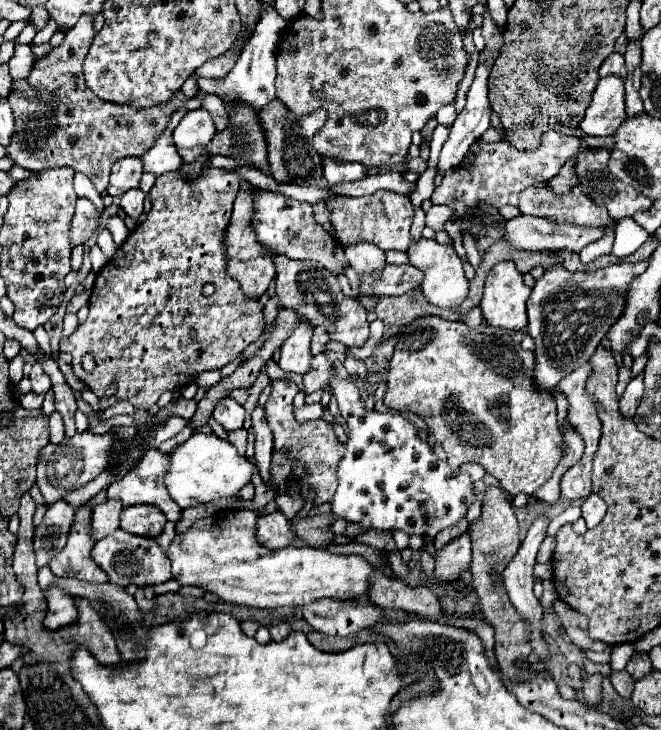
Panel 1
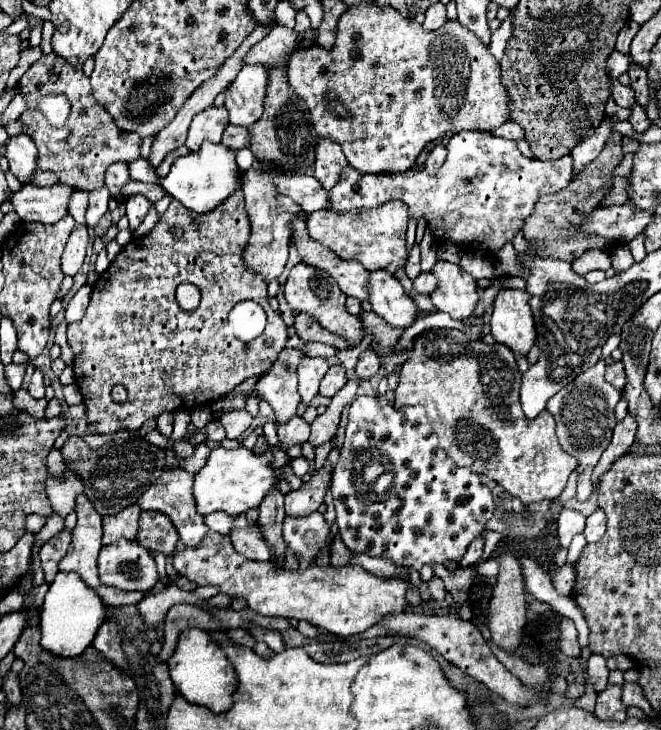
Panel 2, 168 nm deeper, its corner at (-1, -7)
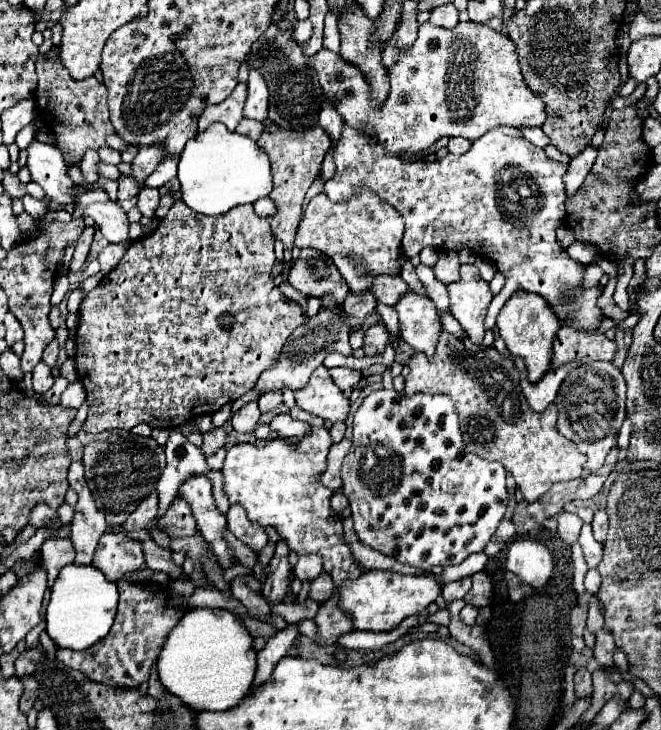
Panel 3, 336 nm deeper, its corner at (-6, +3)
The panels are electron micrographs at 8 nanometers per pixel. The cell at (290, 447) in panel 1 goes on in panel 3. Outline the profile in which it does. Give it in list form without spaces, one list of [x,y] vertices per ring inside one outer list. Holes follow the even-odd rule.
[[[321,297],[319,313],[291,333],[291,337],[287,339],[287,343],[283,347],[283,355],[281,355],[279,363],[259,377],[255,389],[259,389],[261,393],[273,391],[273,389],[283,389],[283,387],[291,387],[293,391],[299,391],[299,389],[303,389],[307,385],[311,373],[319,365],[323,365],[323,359],[329,353],[337,351],[341,355],[351,355],[351,351],[353,351],[351,345],[349,345],[351,327],[343,325],[343,321],[339,321],[339,313],[341,313],[341,305],[335,299]],[[331,309],[335,309],[335,317],[331,317]]]

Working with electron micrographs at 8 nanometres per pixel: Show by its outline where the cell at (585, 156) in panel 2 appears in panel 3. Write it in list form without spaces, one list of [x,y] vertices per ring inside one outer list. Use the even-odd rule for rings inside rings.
[[[589,145],[589,147],[585,147],[583,153],[579,153],[577,157],[571,159],[569,169],[565,173],[565,193],[567,195],[577,193],[577,189],[583,185],[585,175],[591,171],[591,167],[595,163],[595,157],[597,157],[597,149],[593,149]]]

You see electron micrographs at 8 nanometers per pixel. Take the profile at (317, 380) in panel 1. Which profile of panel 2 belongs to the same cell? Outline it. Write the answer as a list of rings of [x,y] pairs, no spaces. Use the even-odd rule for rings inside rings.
[[[332,365],[320,383],[320,395],[332,397],[336,391],[340,391],[344,387],[346,381],[348,381],[346,369],[342,365]]]

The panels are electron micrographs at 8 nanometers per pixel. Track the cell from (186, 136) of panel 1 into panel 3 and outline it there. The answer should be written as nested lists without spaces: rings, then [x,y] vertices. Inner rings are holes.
[[[239,83],[235,87],[235,91],[223,101],[223,103],[217,103],[217,105],[209,105],[201,119],[199,119],[199,131],[203,131],[205,127],[209,127],[211,123],[215,121],[221,121],[227,125],[227,129],[235,131],[235,127],[239,125],[239,121],[243,119],[243,105],[245,105],[245,99],[247,99],[247,83]]]

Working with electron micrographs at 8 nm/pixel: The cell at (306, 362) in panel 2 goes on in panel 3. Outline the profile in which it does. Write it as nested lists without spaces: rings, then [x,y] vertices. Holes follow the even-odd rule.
[[[323,365],[313,371],[307,387],[295,393],[295,403],[303,411],[331,423],[345,423],[351,407],[349,397],[345,397],[343,389],[331,381],[331,375]]]

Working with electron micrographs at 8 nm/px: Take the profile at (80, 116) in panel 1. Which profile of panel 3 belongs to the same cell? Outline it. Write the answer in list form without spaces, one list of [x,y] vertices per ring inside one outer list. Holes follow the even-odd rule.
[[[41,55],[37,59],[37,77],[39,77],[35,93],[37,115],[43,121],[43,125],[55,133],[57,147],[63,151],[67,163],[79,165],[89,147],[93,149],[103,147],[105,135],[113,133],[107,109],[107,89],[95,77],[83,81],[71,79],[67,69],[63,69],[63,63],[59,59],[51,61],[47,55]]]

